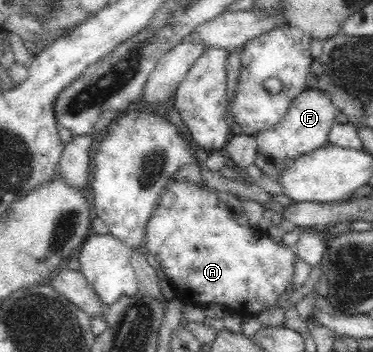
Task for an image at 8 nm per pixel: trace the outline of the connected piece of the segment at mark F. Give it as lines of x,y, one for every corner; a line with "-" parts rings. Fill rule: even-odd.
309,88
291,103
287,113
271,129
260,131
257,136
257,151
254,164
271,179
277,180
280,173
298,157
323,147
329,141
330,129
335,125
339,109
329,96
317,89

